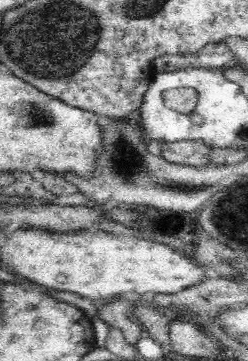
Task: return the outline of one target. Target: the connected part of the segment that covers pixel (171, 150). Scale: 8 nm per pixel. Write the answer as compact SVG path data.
M205 140L161 142L161 157L169 163L205 167L213 159L213 145Z

